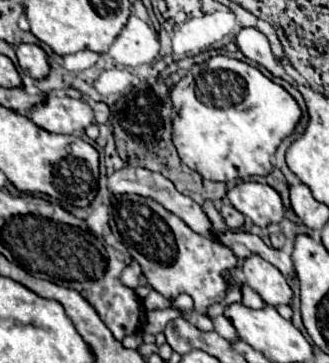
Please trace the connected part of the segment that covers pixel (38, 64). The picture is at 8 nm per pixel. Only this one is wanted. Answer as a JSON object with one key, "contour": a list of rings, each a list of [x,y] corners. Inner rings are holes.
{"contour":[[[18,44],[16,46],[16,56],[18,56],[20,68],[26,74],[30,74],[32,78],[44,78],[50,70],[44,50],[36,44]]]}

